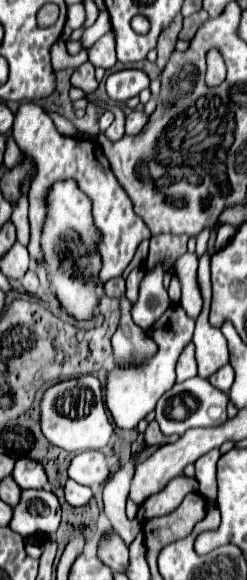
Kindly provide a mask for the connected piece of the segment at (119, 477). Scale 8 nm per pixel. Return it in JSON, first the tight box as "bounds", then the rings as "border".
{"bounds":[104,452,140,544],"border":[[[138,452],[104,484],[104,512],[110,518],[114,532],[118,532],[126,544],[132,544],[132,540],[140,532],[138,522],[128,522],[124,514],[126,494],[136,470],[136,462],[138,462]]]}

